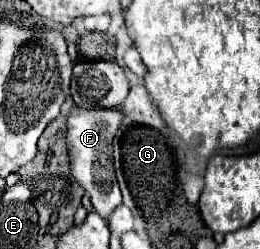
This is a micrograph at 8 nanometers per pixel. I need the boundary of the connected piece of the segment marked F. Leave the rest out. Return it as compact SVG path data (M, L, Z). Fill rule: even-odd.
M76 107L66 123L66 145L70 157L70 171L74 179L84 187L88 193L96 213L100 217L108 217L120 203L120 187L114 175L114 161L112 161L112 139L124 119L122 109L80 109Z

